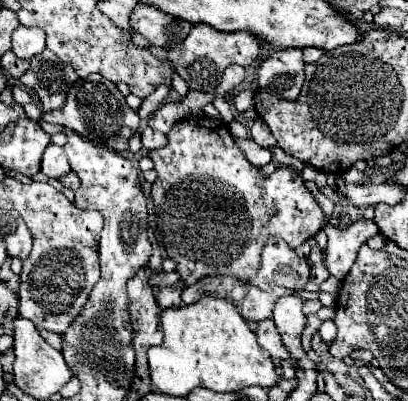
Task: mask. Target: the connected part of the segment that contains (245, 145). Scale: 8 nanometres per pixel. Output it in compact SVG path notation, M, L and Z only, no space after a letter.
M235 137L235 143L237 143L237 147L243 151L243 155L245 155L255 167L263 167L263 165L267 165L267 163L271 161L271 151L259 147L253 139Z

